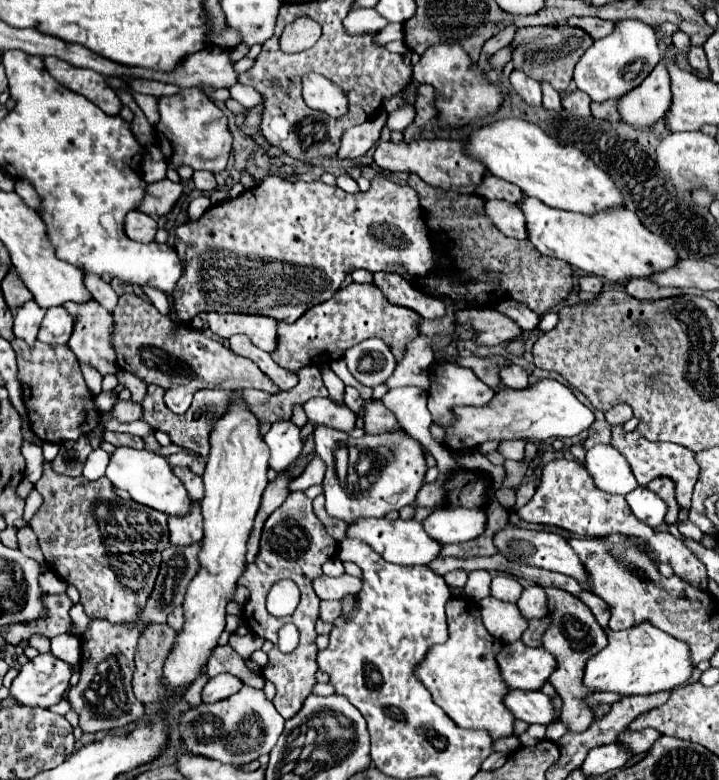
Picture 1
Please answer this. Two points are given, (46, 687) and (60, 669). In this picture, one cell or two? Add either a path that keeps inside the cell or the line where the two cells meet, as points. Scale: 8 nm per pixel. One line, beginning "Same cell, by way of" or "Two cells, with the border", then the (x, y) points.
Same cell, by way of (55, 680)

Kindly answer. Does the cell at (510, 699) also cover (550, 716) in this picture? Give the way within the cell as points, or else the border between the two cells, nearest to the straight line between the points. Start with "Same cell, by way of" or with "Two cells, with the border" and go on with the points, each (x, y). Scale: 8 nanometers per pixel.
Same cell, by way of (532, 710)

